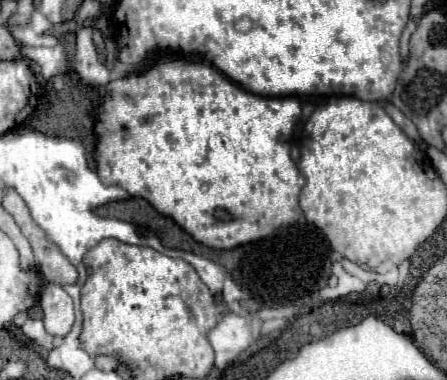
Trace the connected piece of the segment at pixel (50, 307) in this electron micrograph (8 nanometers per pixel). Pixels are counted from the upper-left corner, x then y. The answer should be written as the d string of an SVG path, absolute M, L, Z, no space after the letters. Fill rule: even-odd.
M49 283L43 291L43 323L53 337L65 337L75 321L73 301L65 295L61 285Z

